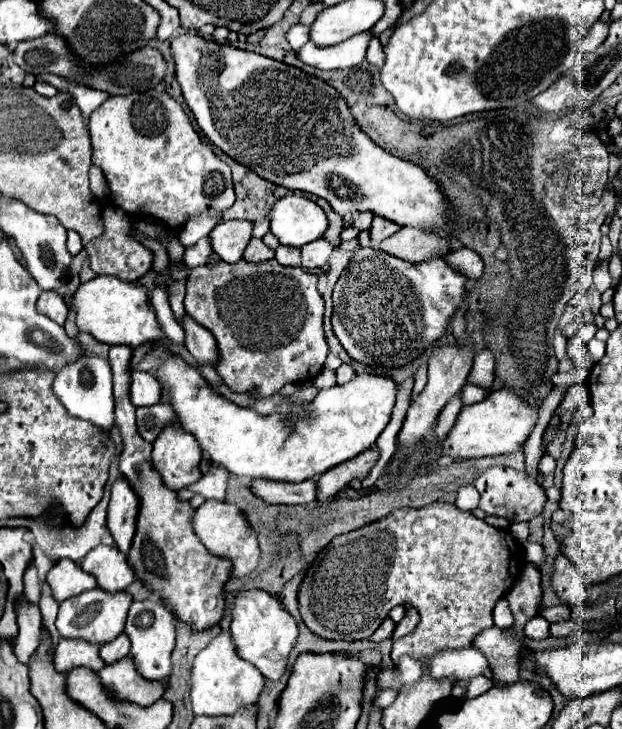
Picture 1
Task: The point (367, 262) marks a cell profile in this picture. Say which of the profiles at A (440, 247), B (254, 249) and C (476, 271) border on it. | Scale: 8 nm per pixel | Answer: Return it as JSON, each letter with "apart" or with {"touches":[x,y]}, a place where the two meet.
{"A":{"touches":[403,259]},"B":"apart","C":{"touches":[454,268]}}

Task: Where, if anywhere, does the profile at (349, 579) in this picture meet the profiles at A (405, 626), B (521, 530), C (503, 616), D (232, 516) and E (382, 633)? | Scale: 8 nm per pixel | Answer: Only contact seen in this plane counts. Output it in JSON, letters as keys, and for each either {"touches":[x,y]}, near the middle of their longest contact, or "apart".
{"A":{"touches":[415,627]},"B":{"touches":[513,537]},"C":{"touches":[493,609]},"D":"apart","E":{"touches":[378,626]}}

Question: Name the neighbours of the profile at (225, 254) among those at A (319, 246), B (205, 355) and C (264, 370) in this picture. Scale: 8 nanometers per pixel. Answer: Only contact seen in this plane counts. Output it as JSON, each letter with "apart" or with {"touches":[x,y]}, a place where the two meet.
{"A":"apart","B":"apart","C":{"touches":[231,262]}}

